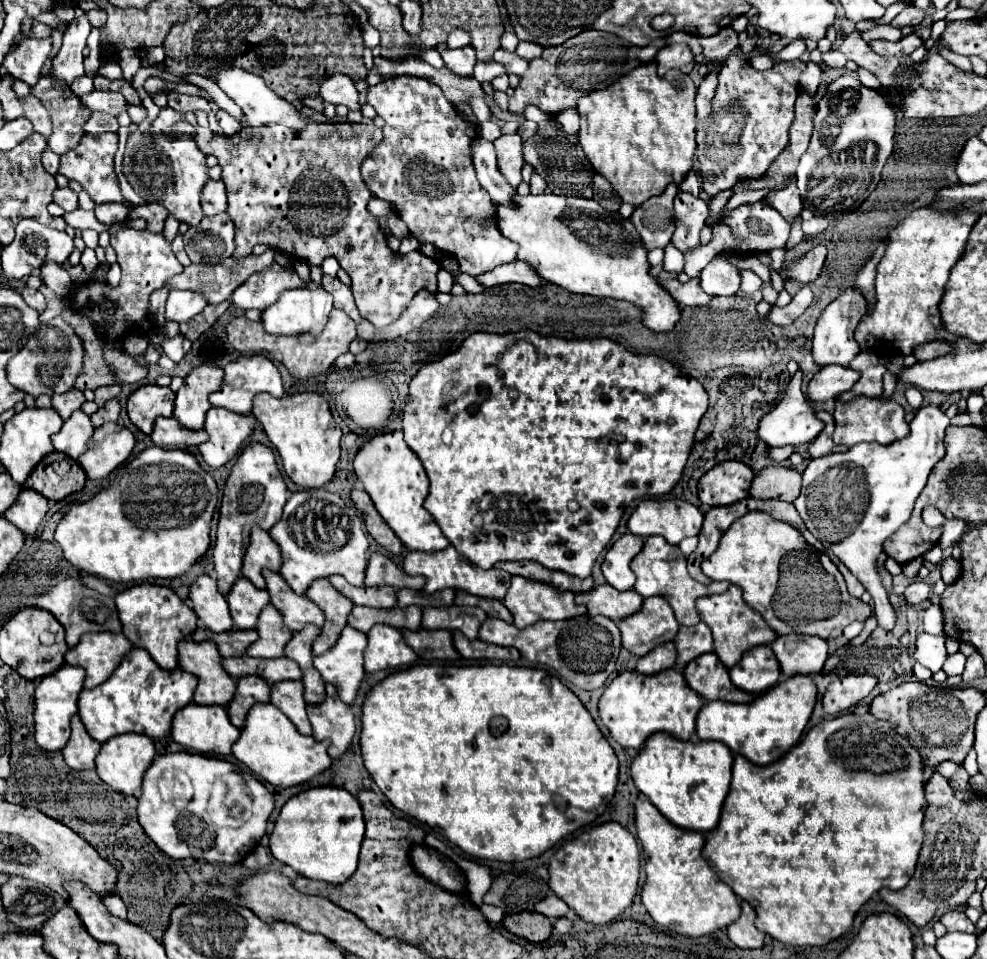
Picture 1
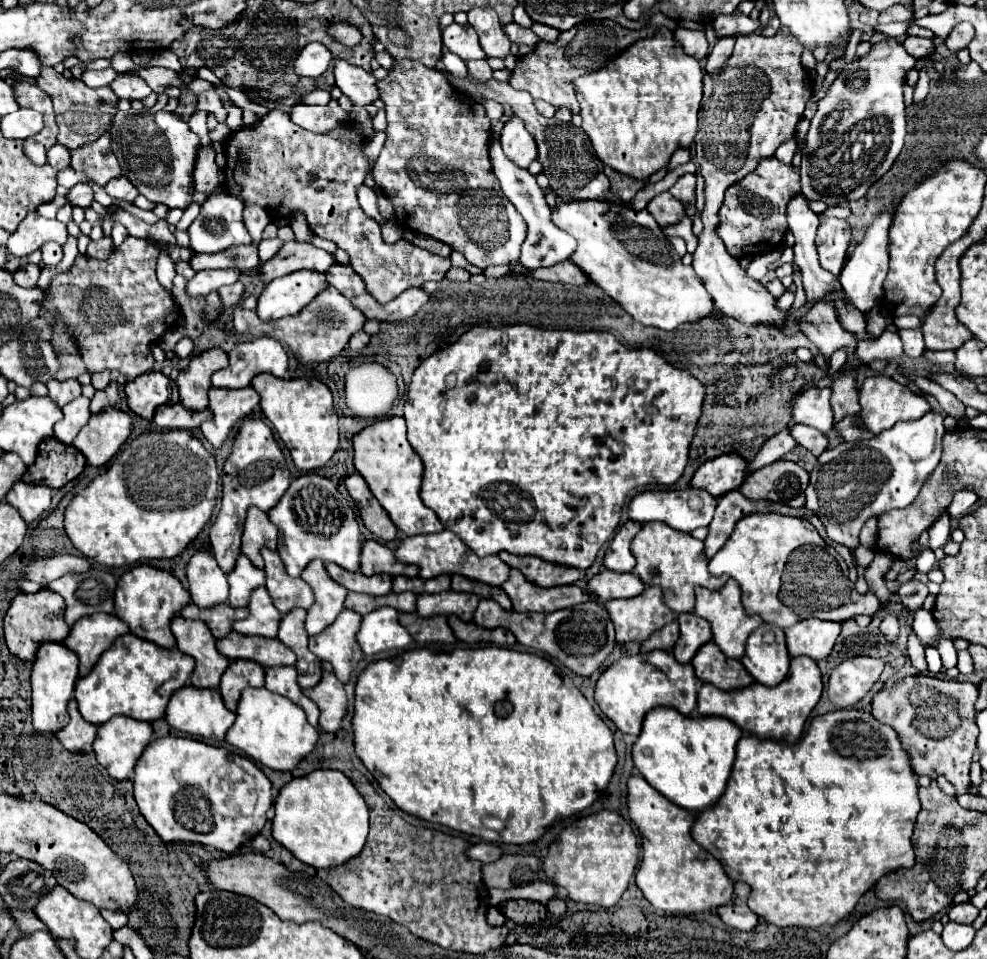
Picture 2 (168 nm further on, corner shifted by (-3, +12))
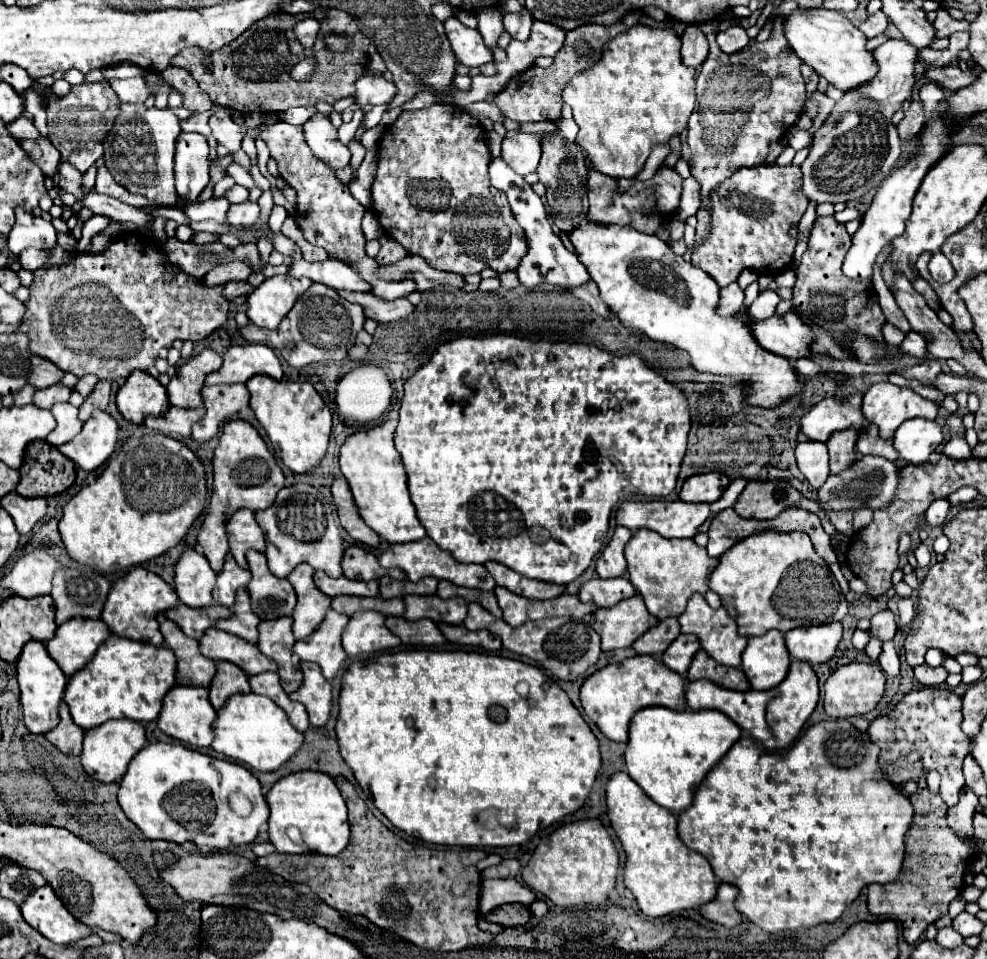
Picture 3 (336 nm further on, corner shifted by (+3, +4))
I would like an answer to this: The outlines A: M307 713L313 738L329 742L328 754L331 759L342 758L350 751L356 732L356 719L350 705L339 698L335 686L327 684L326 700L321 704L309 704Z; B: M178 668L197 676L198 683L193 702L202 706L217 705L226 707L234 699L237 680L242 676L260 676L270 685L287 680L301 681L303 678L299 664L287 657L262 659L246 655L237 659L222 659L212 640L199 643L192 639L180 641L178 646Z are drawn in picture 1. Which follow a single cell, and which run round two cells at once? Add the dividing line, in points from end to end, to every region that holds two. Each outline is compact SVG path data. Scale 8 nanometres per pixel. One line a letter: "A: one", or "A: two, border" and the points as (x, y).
A: one
B: two, border (222, 659), (221, 665), (236, 680)

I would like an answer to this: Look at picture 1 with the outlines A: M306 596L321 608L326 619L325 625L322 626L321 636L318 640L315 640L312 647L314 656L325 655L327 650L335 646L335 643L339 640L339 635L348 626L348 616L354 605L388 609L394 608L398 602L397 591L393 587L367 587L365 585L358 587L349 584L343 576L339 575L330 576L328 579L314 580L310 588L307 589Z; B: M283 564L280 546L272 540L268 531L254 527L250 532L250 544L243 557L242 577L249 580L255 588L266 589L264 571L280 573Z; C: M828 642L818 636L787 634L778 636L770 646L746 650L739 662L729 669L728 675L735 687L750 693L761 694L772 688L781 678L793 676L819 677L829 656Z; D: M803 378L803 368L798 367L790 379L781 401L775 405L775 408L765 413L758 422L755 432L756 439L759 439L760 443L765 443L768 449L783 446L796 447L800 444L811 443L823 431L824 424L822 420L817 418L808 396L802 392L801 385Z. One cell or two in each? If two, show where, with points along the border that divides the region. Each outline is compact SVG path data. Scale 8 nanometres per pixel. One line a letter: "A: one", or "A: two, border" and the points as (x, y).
A: two, border (328, 579), (338, 591), (354, 604)
B: one
C: two, border (770, 646), (778, 661), (782, 677)
D: one

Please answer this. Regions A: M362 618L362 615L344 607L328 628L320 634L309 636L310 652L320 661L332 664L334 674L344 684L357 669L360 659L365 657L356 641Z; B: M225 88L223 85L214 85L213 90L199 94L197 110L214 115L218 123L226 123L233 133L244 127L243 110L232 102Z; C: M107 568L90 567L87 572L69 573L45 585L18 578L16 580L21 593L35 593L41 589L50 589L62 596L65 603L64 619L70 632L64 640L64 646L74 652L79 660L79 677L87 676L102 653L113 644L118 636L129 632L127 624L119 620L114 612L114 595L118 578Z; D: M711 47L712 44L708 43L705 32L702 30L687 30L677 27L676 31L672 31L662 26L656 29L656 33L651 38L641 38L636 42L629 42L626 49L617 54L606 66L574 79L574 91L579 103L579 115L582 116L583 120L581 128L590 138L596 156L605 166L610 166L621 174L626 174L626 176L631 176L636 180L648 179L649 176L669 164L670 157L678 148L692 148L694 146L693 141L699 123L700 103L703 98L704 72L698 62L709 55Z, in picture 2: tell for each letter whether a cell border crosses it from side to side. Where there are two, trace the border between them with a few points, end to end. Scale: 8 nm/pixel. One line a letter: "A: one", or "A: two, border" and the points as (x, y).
A: one
B: two, border (212, 90), (219, 97), (221, 105), (227, 113), (225, 117), (226, 122)
C: two, border (112, 614), (97, 612), (95, 614), (83, 615), (72, 626)
D: two, border (674, 31), (674, 38), (683, 51), (698, 60)

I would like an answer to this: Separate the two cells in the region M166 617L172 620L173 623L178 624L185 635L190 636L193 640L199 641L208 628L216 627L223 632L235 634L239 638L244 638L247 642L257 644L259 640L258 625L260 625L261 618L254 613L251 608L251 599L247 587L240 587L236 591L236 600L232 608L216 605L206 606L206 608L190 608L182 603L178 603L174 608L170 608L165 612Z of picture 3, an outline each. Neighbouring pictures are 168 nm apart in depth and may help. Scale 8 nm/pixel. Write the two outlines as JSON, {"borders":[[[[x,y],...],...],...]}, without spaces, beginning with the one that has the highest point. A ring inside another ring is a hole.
{"borders":[[[[240,587],[236,591],[236,600],[233,604],[232,616],[217,620],[215,627],[223,632],[235,634],[247,642],[257,644],[259,640],[258,625],[261,618],[251,608],[251,599],[247,587]]],[[[178,603],[174,608],[168,609],[165,615],[173,623],[178,624],[185,635],[199,641],[208,628],[215,627],[217,620],[231,617],[232,609],[216,605],[216,603],[206,608],[190,608],[190,606]]]]}

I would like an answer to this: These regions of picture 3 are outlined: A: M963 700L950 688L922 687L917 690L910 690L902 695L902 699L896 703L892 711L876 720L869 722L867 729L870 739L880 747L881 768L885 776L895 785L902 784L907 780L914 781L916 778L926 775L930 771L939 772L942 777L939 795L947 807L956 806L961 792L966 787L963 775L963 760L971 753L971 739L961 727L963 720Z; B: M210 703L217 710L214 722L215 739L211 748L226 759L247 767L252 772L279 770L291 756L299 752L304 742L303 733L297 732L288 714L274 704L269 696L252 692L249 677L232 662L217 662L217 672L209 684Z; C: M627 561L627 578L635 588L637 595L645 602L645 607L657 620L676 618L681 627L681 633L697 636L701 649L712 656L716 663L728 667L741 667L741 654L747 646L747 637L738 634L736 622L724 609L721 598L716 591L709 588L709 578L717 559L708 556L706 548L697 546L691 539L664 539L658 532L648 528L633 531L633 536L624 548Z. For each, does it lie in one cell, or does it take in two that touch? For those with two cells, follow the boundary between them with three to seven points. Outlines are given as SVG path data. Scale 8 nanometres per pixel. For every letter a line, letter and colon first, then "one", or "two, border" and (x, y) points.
A: one
B: two, border (251, 692), (232, 695), (217, 711)
C: two, border (721, 607), (712, 608), (699, 593), (695, 592), (687, 600), (678, 618)

